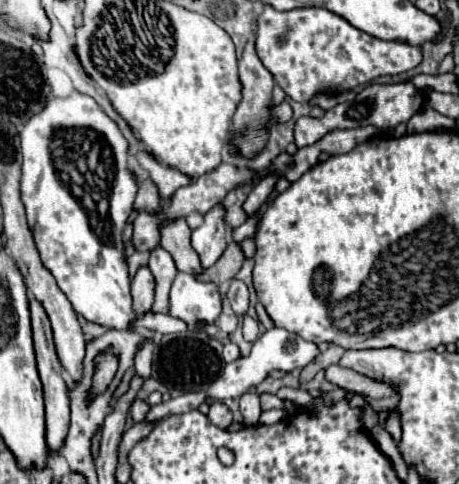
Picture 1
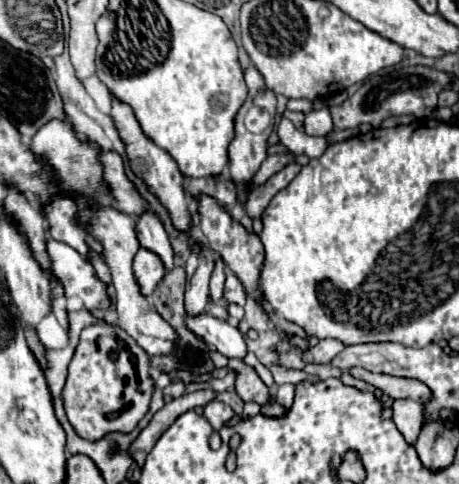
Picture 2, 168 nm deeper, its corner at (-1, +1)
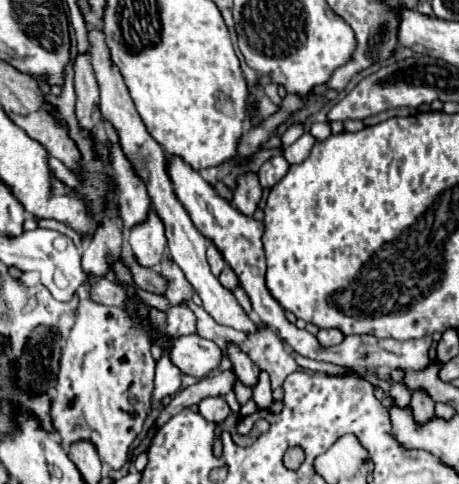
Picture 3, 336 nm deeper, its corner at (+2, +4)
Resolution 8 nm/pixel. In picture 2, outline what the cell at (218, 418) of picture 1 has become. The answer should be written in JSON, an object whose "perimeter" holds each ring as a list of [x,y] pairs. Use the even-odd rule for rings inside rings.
{"perimeter":[[[212,400],[204,406],[204,418],[214,426],[214,430],[220,430],[232,416],[234,416],[234,410],[224,402]]]}

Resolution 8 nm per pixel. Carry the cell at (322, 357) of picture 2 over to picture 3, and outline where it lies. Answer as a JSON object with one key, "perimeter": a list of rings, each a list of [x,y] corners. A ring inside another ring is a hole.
{"perimeter":[[[321,329],[317,333],[317,339],[321,341],[321,345],[329,347],[329,345],[339,345],[345,339],[345,335],[339,329]]]}

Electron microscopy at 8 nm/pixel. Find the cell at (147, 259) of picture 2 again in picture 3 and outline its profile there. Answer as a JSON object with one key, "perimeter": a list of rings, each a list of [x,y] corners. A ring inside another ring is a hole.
{"perimeter":[[[153,207],[149,209],[147,219],[143,223],[131,227],[129,245],[135,253],[135,259],[143,267],[153,267],[163,259],[163,251],[167,251],[165,225]]]}

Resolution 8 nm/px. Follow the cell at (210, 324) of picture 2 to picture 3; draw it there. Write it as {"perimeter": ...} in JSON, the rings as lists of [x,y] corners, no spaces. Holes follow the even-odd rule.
{"perimeter":[[[229,343],[229,359],[233,361],[233,371],[237,379],[247,387],[255,387],[261,369],[257,369],[257,365],[253,365],[253,361],[249,361],[249,357],[245,357],[245,353],[241,353],[239,347],[233,343]]]}

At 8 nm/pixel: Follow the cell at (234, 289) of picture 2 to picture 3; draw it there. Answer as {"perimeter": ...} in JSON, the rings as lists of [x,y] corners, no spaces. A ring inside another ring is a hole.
{"perimeter":[[[225,267],[225,269],[221,271],[219,281],[221,281],[221,285],[227,287],[229,291],[233,291],[233,289],[239,285],[239,279],[237,279],[237,275],[235,275],[235,271],[233,271],[231,267]]]}

